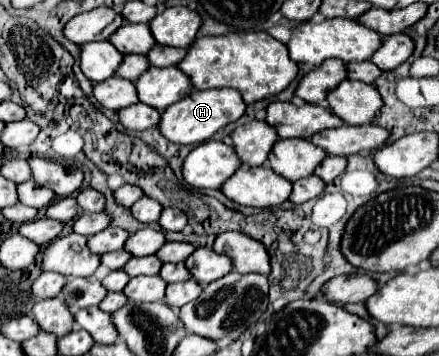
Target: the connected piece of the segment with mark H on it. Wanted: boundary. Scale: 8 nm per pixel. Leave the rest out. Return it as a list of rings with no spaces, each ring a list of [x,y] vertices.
[[[220,88],[220,90],[192,90],[186,98],[180,102],[168,106],[162,112],[160,120],[160,132],[176,144],[202,144],[210,140],[220,128],[228,126],[230,122],[236,122],[246,110],[246,102],[242,100],[240,92],[234,88]]]

